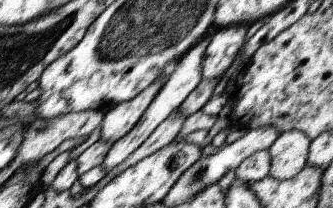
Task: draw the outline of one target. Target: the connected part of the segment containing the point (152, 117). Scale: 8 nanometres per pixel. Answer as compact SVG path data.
M204 37L202 41L198 41L194 47L190 47L190 49L180 57L180 61L177 61L178 65L176 65L176 69L174 69L174 72L167 77L164 86L160 89L160 92L156 95L156 98L152 103L148 105L148 108L144 111L144 115L142 115L140 120L134 125L134 129L130 129L130 133L126 133L122 139L116 141L116 143L112 145L110 151L106 153L104 161L102 161L105 175L108 171L116 169L128 155L132 155L132 153L134 153L134 151L136 151L136 149L152 135L152 131L154 131L154 129L156 129L156 127L158 127L172 111L179 109L179 106L186 101L186 97L200 85L201 62L204 60L204 53L206 52L206 47L208 47L210 41L211 39L209 37Z

